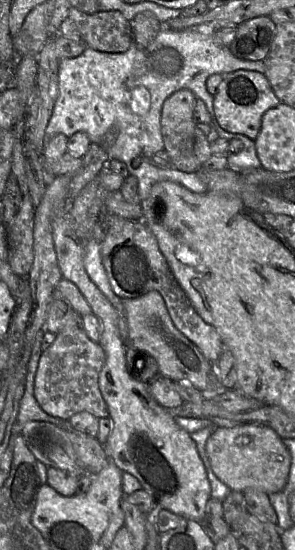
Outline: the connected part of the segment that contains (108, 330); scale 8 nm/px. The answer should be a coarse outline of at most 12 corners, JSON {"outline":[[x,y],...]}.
{"outline":[[69,210],[52,229],[63,278],[103,325],[106,454],[167,509],[212,496],[195,441],[128,372],[118,314],[86,272]]}

